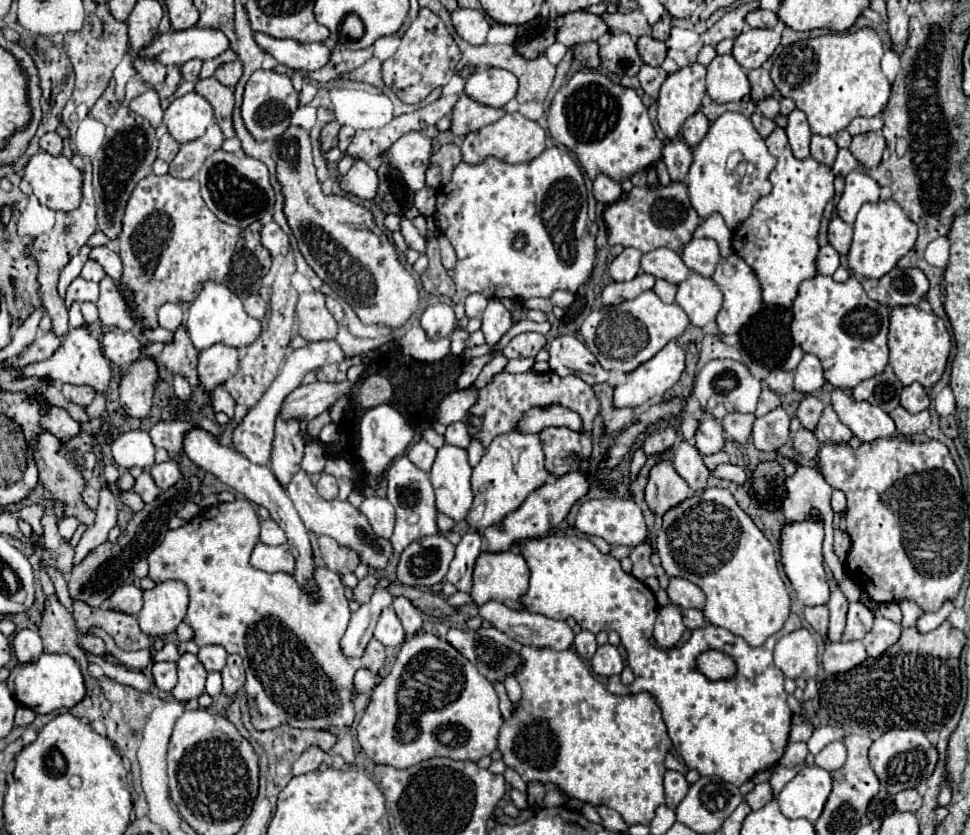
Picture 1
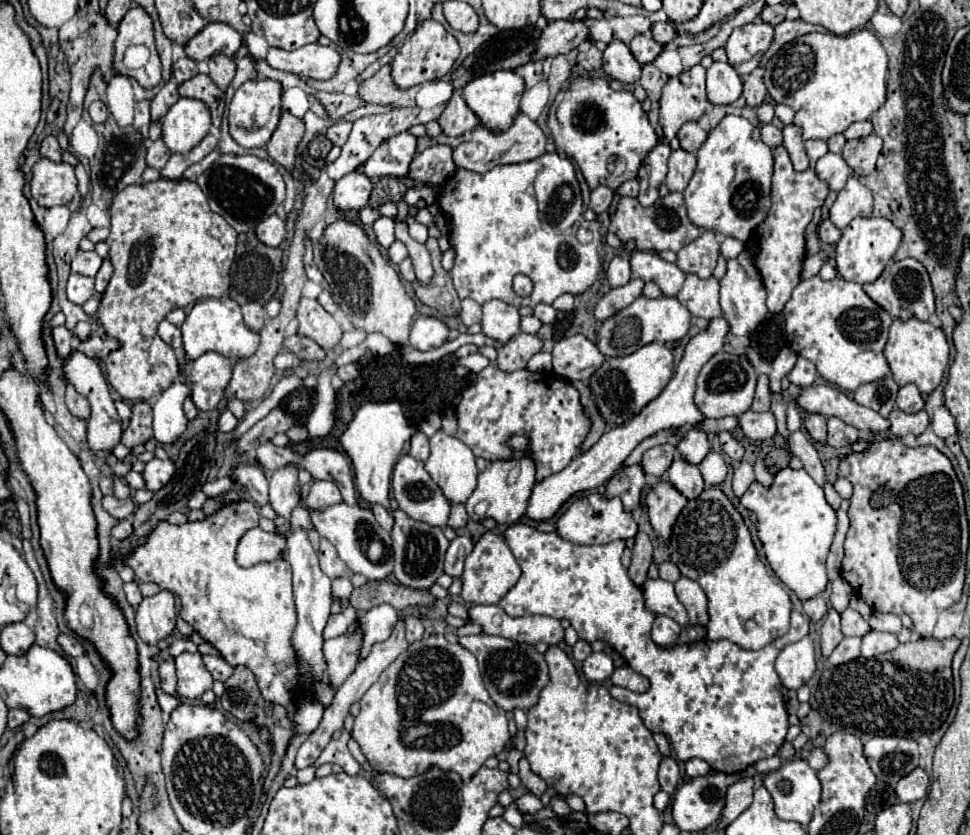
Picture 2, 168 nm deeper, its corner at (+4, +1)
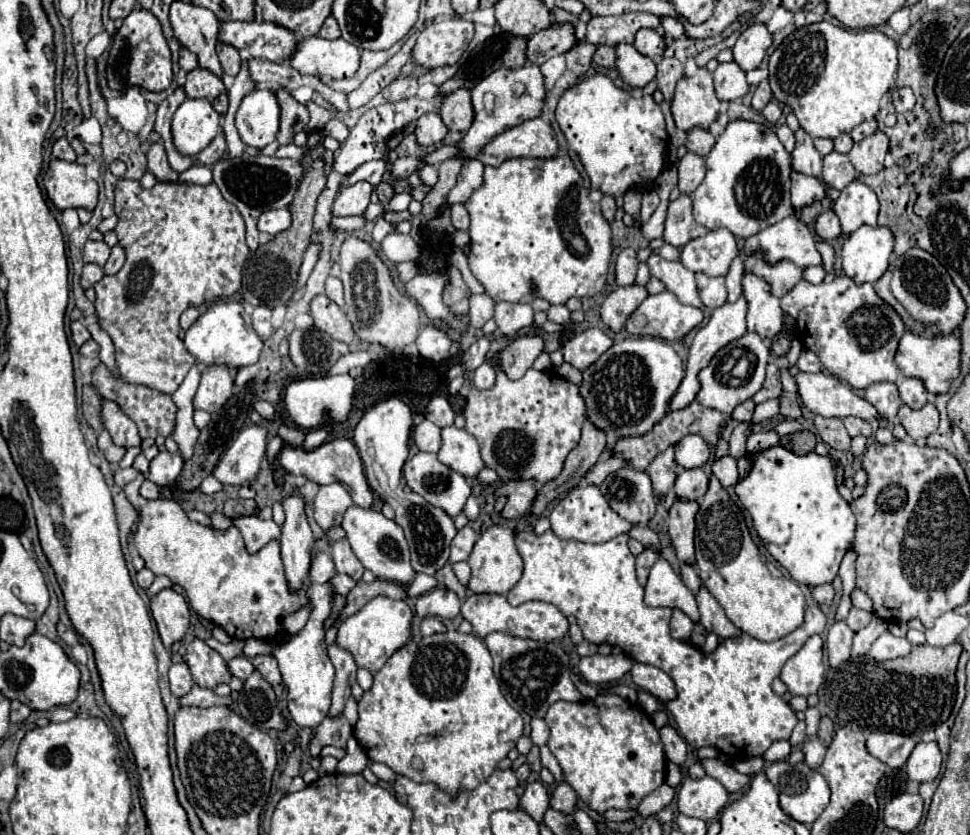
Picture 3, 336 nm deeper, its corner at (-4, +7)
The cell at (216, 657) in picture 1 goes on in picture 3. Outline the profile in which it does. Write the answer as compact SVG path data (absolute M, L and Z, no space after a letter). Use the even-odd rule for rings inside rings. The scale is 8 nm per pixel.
M233 657L231 661L227 661L227 667L229 667L229 673L233 677L239 677L241 681L247 679L255 669L247 657Z

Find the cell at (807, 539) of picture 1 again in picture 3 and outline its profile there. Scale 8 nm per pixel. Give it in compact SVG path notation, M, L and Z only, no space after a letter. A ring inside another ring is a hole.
M775 445L753 457L751 471L735 485L739 501L753 517L753 525L767 553L803 585L831 583L843 555L851 549L855 517L849 503L839 495L835 473L827 457L817 453L795 455Z

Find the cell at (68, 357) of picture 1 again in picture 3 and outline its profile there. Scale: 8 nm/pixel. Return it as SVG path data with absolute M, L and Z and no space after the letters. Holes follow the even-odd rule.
M103 399L101 419L103 419L103 427L109 431L115 445L133 447L133 445L141 443L141 439L137 435L137 425L125 413L121 413L121 407L115 401Z

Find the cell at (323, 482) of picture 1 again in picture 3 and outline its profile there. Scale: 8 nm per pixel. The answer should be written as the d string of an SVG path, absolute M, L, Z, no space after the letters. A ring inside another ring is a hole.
M341 483L321 485L315 495L315 521L321 529L339 525L345 509L351 505L351 495Z

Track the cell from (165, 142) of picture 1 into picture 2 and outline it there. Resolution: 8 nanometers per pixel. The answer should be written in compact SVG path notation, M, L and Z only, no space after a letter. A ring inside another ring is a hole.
M157 139L157 141L147 149L147 165L153 167L153 169L157 169L157 171L161 171L161 169L165 167L169 155L171 155L171 153L169 153L169 149L165 147L163 139Z

